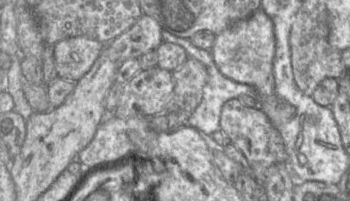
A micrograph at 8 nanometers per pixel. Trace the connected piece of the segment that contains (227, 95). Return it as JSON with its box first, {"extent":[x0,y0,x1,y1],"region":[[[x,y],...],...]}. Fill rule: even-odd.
{"extent":[162,30,257,136],"region":[[[162,30],[163,42],[175,43],[183,47],[189,57],[202,62],[208,73],[208,80],[203,90],[200,105],[188,119],[188,126],[197,129],[201,134],[211,136],[220,130],[220,118],[223,105],[241,95],[257,96],[256,89],[248,84],[241,84],[225,77],[218,69],[211,50],[196,47],[190,39],[179,38]]]}

